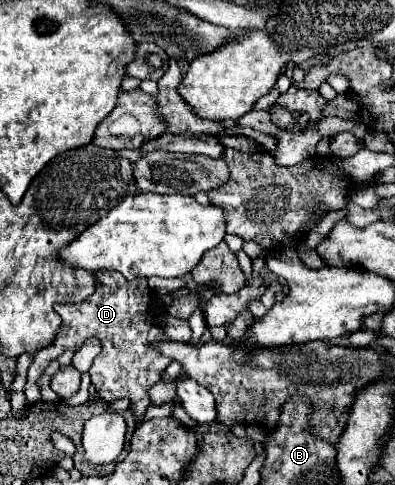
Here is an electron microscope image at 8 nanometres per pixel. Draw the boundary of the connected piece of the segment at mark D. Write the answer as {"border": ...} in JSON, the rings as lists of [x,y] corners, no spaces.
{"border":[[[100,270],[98,272],[98,284],[96,292],[88,296],[82,302],[72,304],[60,304],[56,312],[62,318],[62,326],[52,342],[52,346],[46,346],[34,356],[34,362],[28,370],[28,384],[26,384],[26,402],[34,404],[40,400],[40,388],[38,380],[50,360],[56,360],[62,352],[78,351],[85,339],[96,336],[102,342],[102,352],[94,358],[92,368],[88,370],[92,376],[92,384],[100,390],[100,396],[104,400],[118,400],[130,396],[132,400],[140,400],[140,408],[134,408],[134,414],[142,418],[146,408],[150,406],[148,390],[152,384],[156,384],[166,370],[166,366],[172,362],[170,358],[158,354],[152,350],[152,344],[158,340],[166,340],[162,330],[156,324],[156,318],[152,318],[152,290],[148,288],[146,280],[140,278],[136,282],[126,280],[122,274],[116,274],[114,270]]]}

